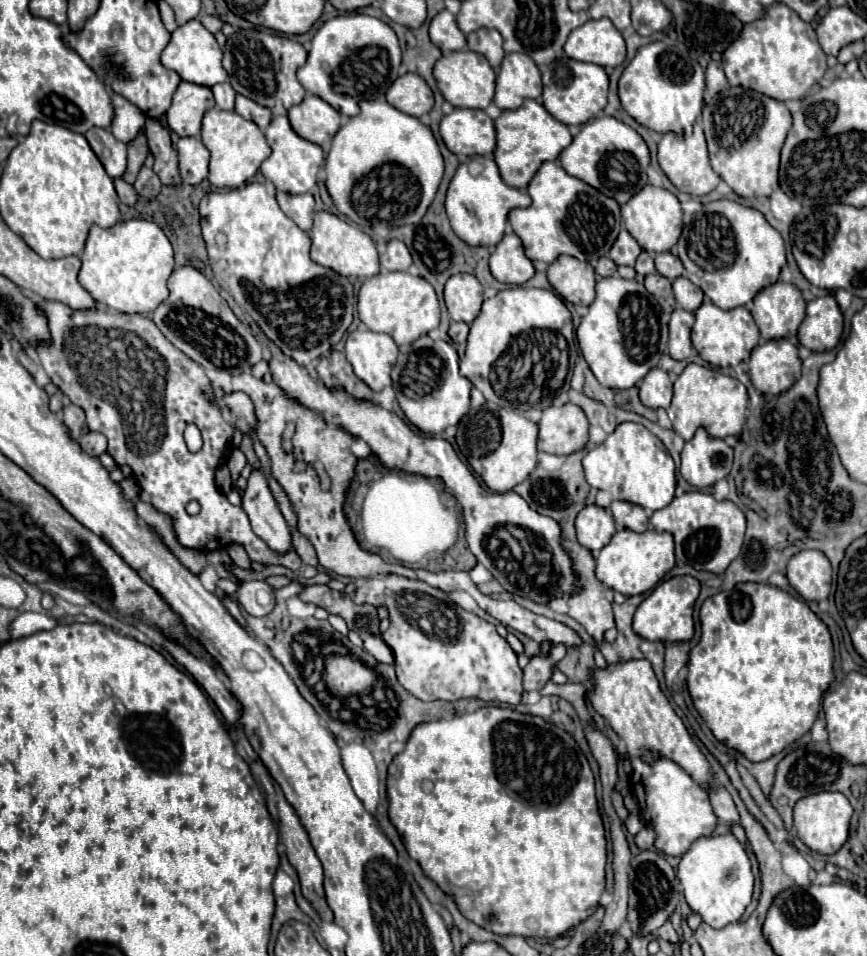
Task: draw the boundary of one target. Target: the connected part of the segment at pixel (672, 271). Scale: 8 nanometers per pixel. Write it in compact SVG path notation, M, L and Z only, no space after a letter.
M666 252L666 254L656 254L654 260L656 260L656 270L658 270L662 276L670 278L670 280L674 280L674 278L678 278L678 276L684 274L684 266L680 264L680 258L674 256L674 254L670 254L670 252Z

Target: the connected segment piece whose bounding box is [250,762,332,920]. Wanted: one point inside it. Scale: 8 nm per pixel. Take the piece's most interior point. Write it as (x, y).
(300, 853)

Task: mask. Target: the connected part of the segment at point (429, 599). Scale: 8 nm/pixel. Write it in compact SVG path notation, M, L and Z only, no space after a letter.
M380 574L368 578L364 584L360 584L352 600L356 604L372 604L376 608L384 606L388 610L390 618L390 628L382 634L382 640L392 648L394 652L394 666L396 666L396 676L400 684L412 692L418 700L462 700L462 698L480 698L484 702L502 702L516 706L520 704L522 696L522 670L518 666L518 658L510 644L496 632L496 626L478 618L474 614L474 630L462 630L462 620L458 618L456 604L452 598L440 590L434 588L426 582L420 580L408 580L396 574Z

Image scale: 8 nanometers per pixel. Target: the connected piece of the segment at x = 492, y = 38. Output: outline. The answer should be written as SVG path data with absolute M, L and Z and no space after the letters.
M484 28L484 30L468 34L468 48L478 54L484 54L496 72L500 70L500 60L504 60L504 56L506 56L502 44L504 44L504 40L502 40L500 32L496 32L496 30Z

